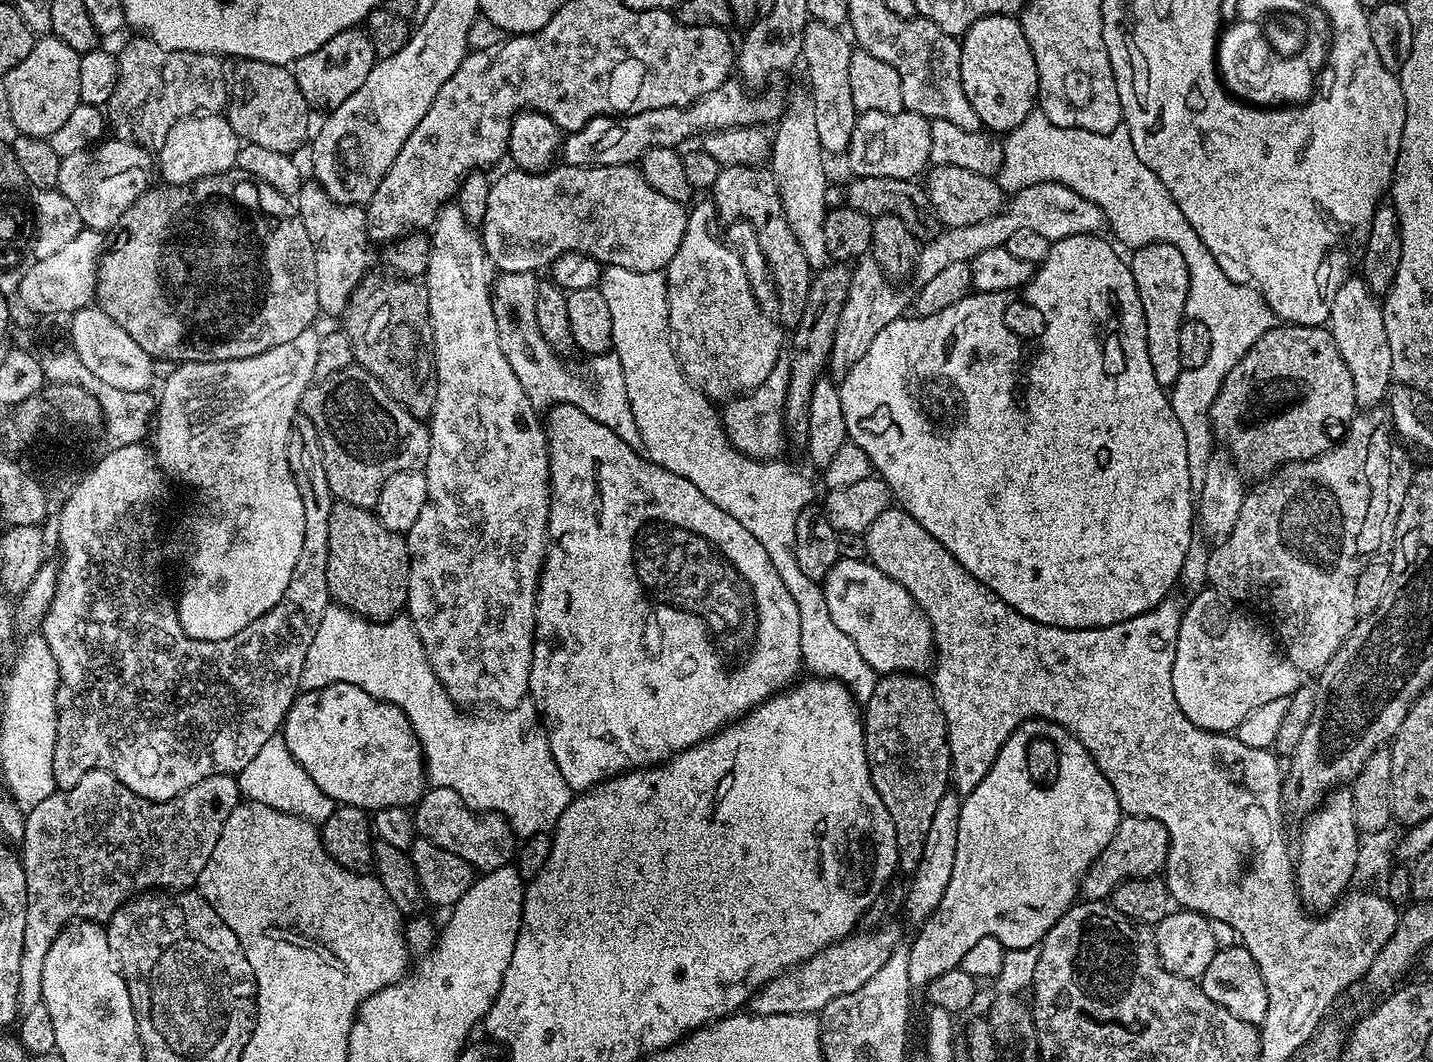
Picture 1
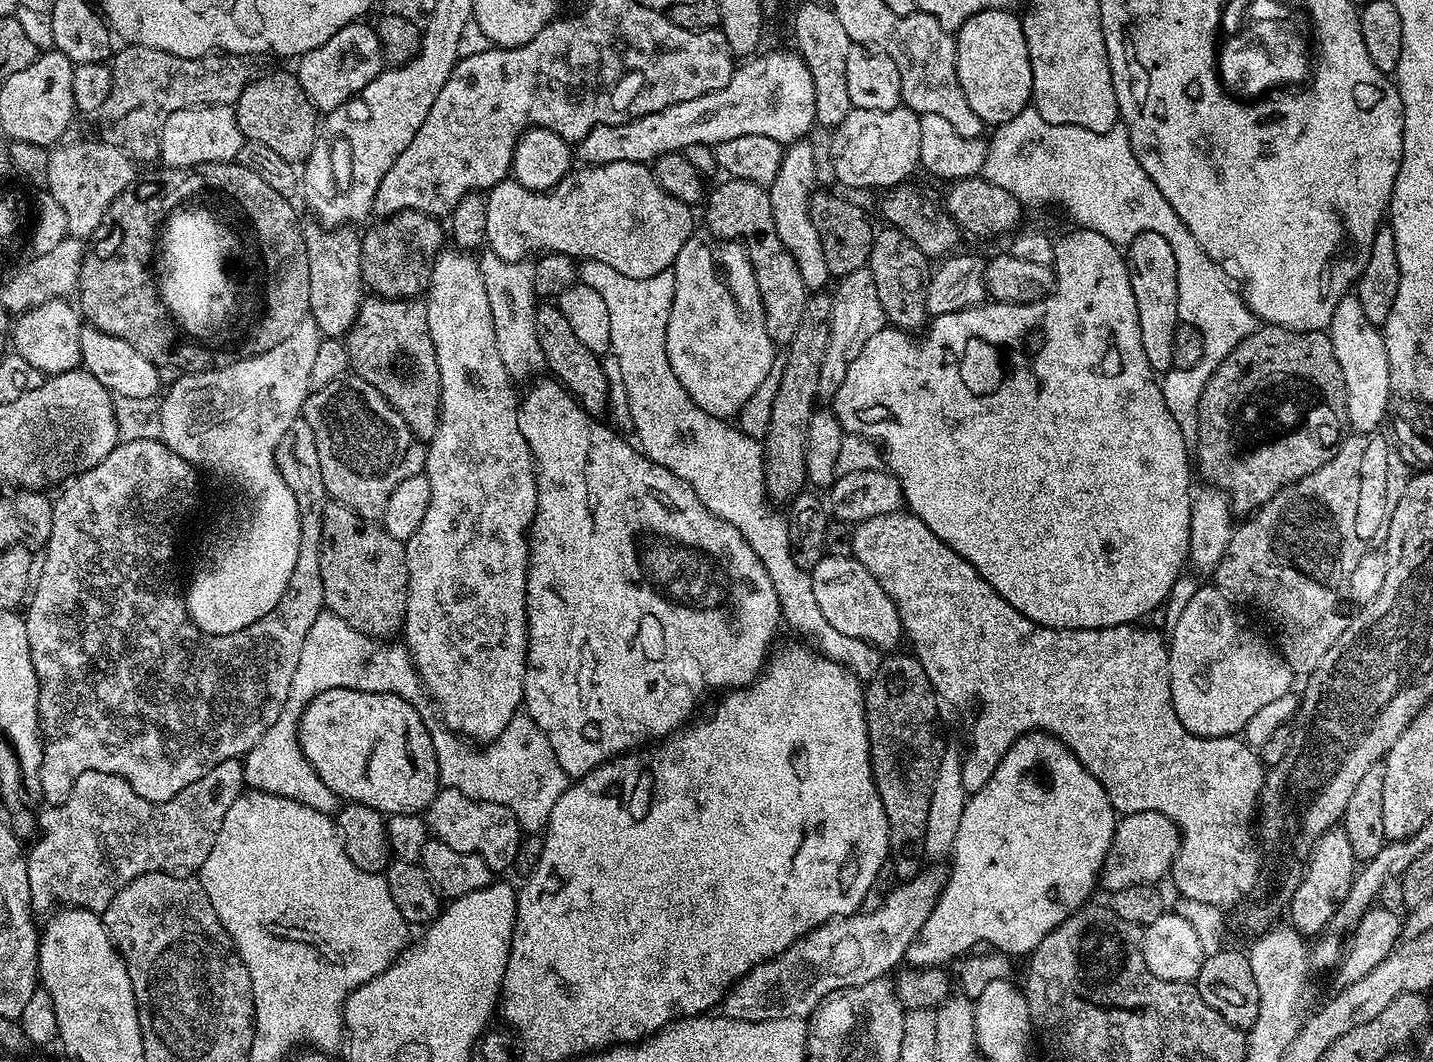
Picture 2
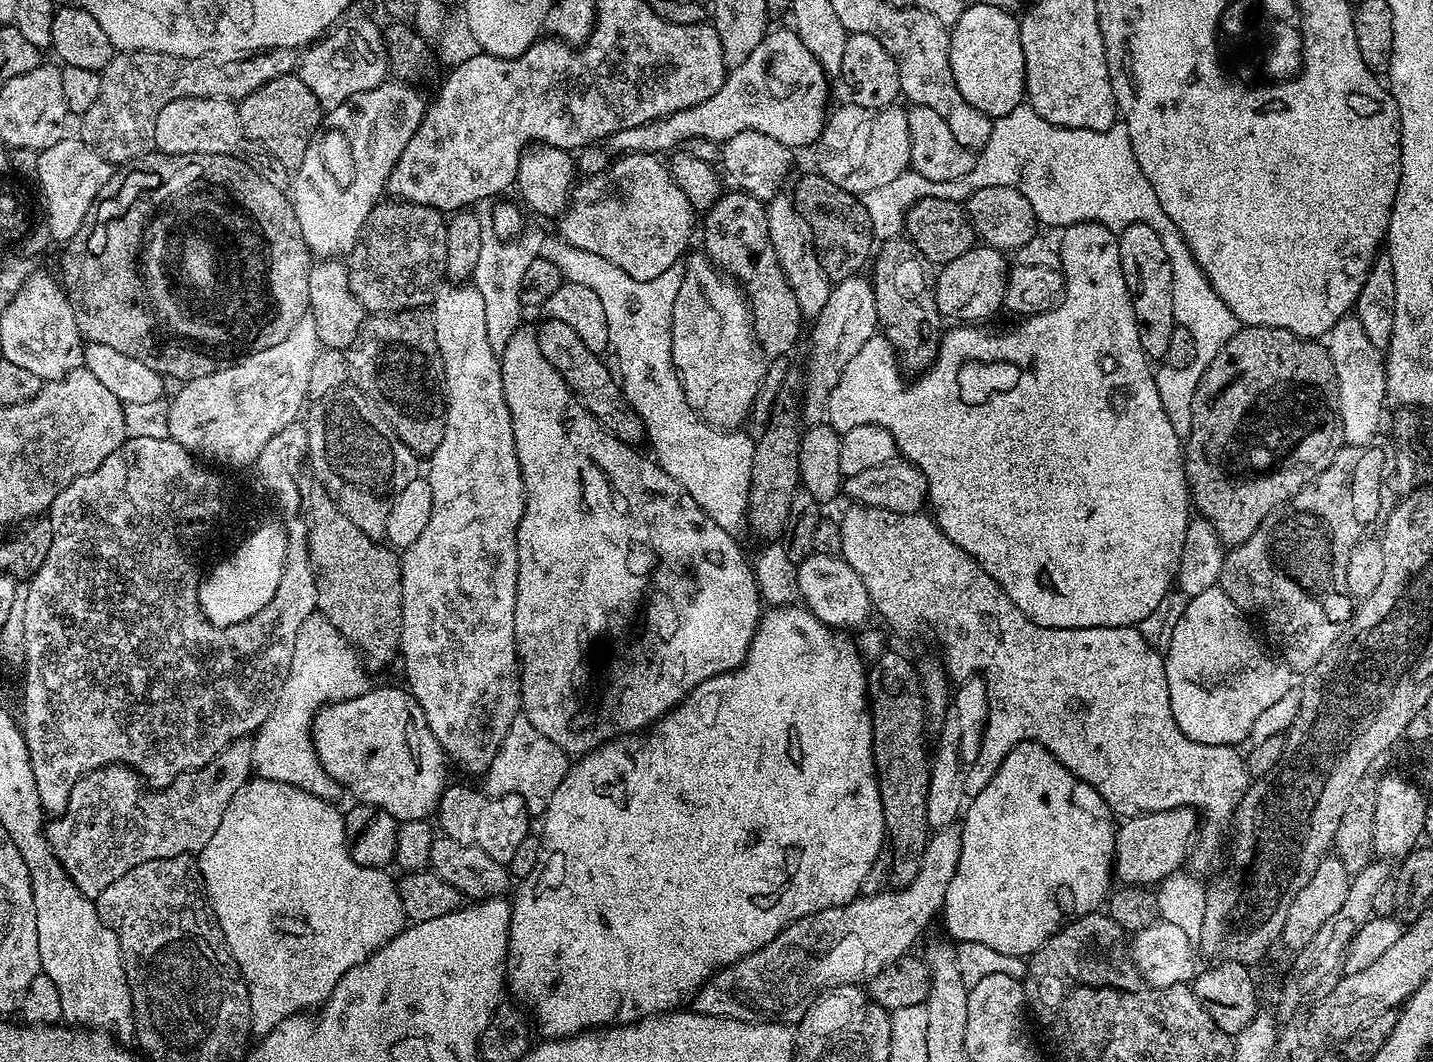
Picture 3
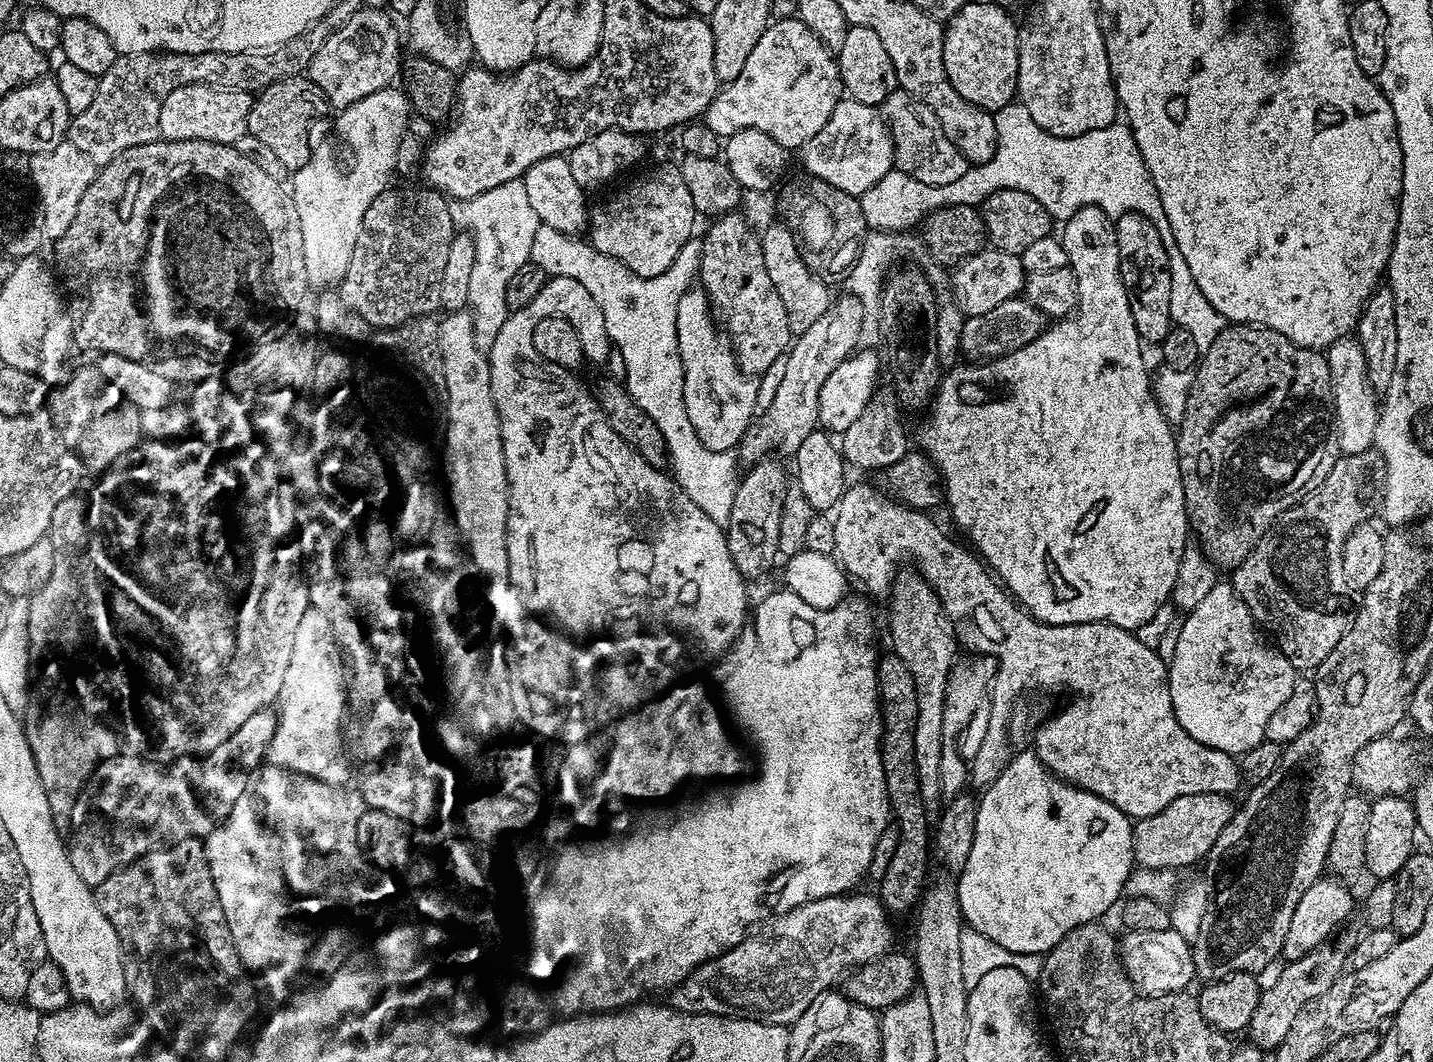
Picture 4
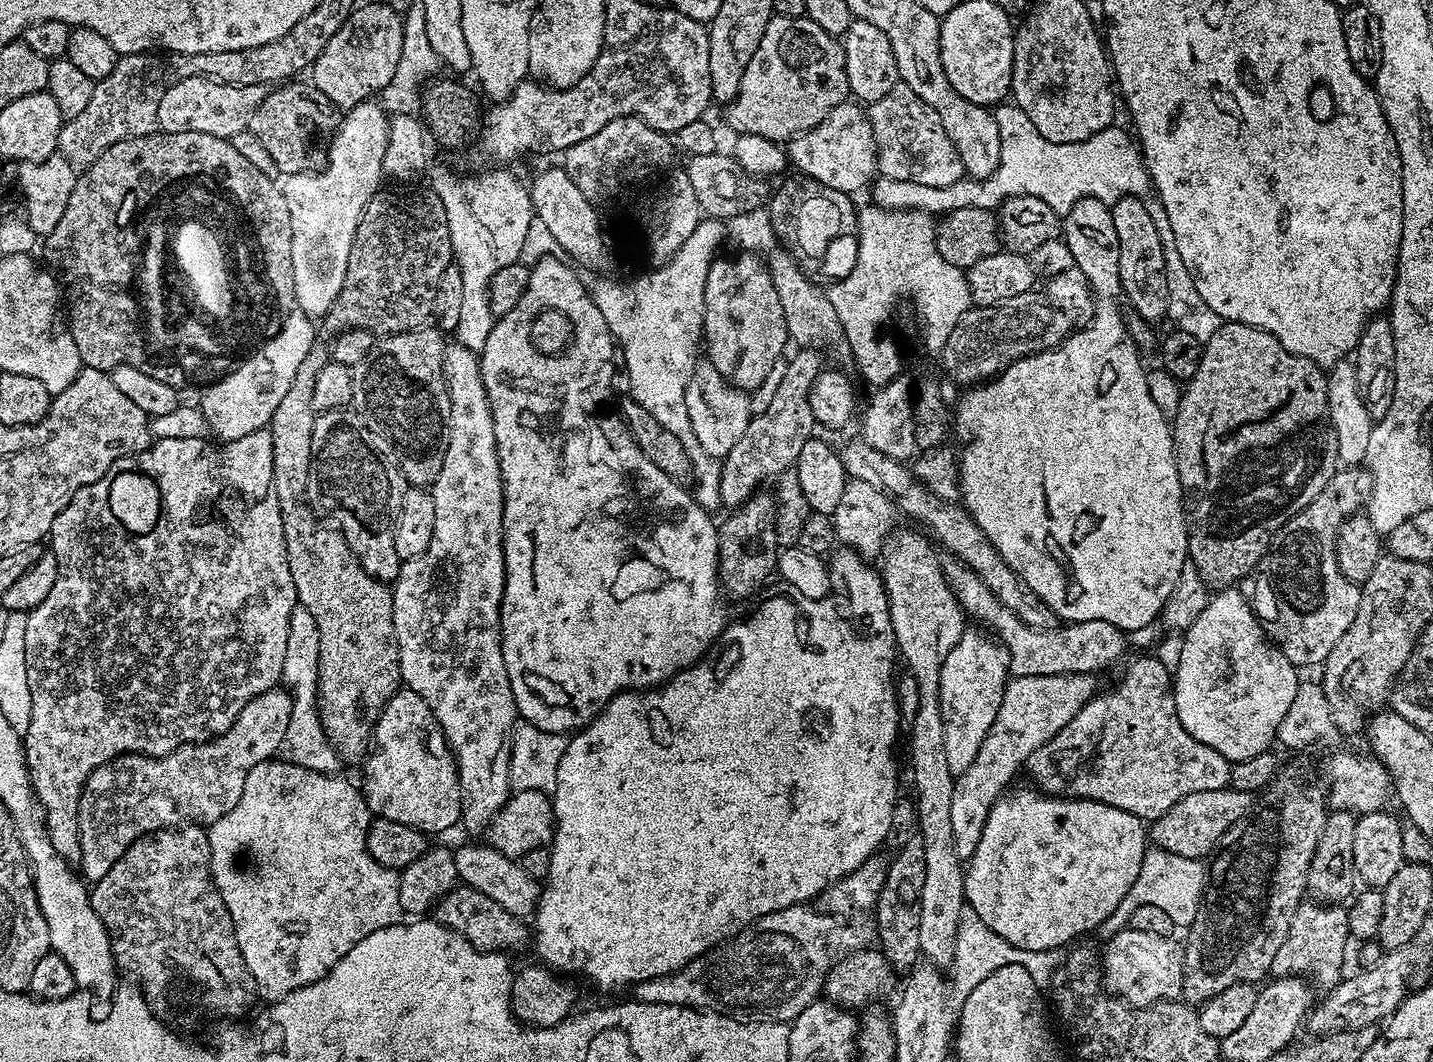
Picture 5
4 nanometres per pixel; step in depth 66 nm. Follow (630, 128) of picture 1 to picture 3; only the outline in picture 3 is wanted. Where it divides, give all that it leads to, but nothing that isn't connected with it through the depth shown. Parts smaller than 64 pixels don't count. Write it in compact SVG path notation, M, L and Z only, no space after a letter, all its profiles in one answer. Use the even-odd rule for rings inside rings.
M791 27L769 31L768 35L758 42L754 54L742 62L742 66L731 69L725 75L724 84L706 102L694 106L690 110L682 110L678 114L672 114L661 120L655 120L642 126L634 126L630 130L615 132L610 137L610 144L617 148L617 153L651 152L653 154L671 153L679 149L681 145L695 136L704 137L723 142L734 138L734 134L743 131L757 131L782 142L783 146L791 150L815 145L816 140L822 134L824 121L829 115L828 108L828 80L829 73L824 71L820 60L806 48L799 33Z

